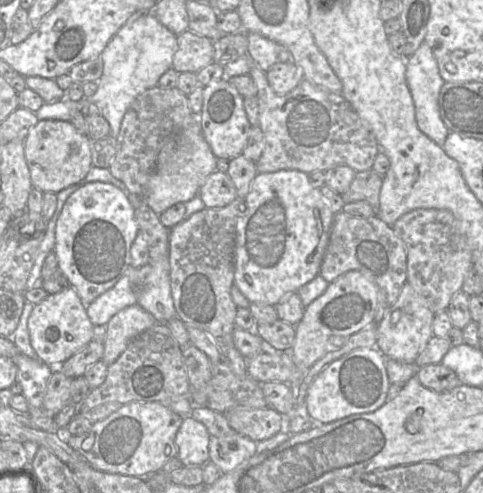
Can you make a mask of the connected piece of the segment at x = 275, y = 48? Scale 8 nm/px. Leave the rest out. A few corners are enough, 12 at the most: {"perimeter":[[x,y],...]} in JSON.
{"perimeter":[[246,32],[251,63],[267,71],[292,61],[289,50],[258,33]]}

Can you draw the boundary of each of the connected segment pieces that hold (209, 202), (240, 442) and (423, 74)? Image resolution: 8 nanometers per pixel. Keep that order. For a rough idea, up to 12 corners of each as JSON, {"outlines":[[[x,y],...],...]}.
{"outlines":[[[215,171],[198,196],[206,208],[239,198],[227,173]],[[237,432],[212,435],[209,461],[226,473],[255,455]],[[426,42],[406,60],[419,130],[443,147],[438,97],[445,83]]]}

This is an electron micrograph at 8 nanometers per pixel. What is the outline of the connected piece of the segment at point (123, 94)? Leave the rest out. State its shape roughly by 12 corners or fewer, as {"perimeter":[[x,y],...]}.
{"perimeter":[[133,14],[100,55],[94,95],[118,136],[136,98],[172,68],[177,36]]}

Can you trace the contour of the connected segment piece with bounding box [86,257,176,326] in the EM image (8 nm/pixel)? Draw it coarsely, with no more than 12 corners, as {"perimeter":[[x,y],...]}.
{"perimeter":[[168,257],[130,265],[87,304],[96,325],[138,304],[158,322],[176,317]]}

